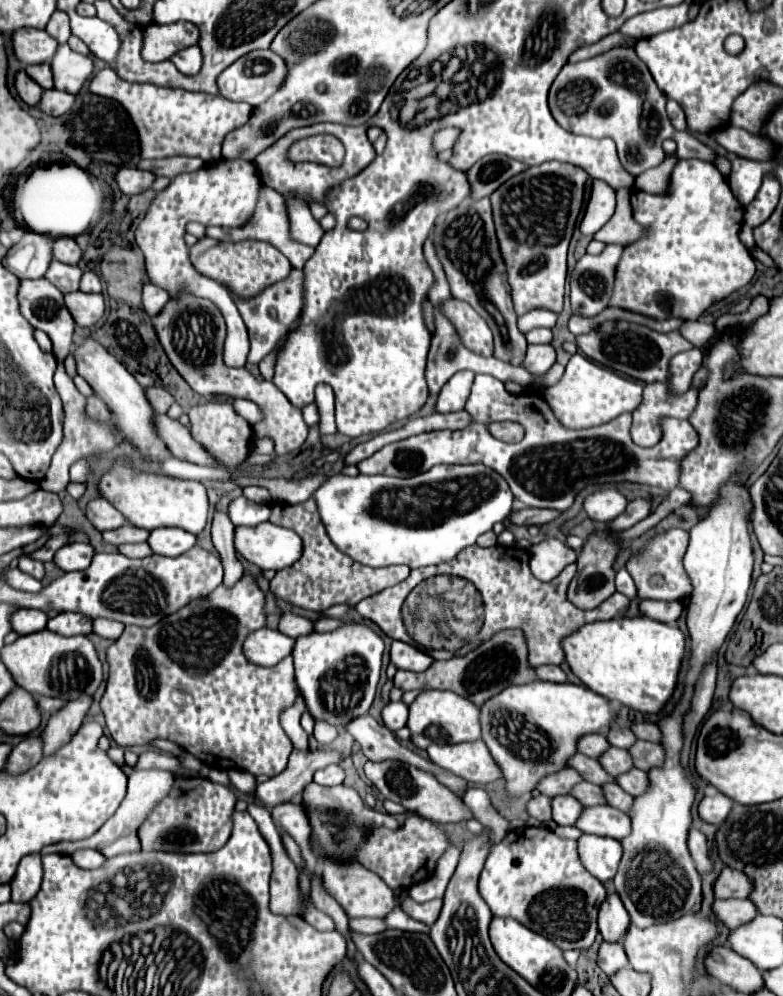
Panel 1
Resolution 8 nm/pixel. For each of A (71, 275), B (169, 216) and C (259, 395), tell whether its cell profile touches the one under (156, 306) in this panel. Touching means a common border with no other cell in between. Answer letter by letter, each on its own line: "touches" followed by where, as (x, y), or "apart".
A: apart
B: touches (160, 287)
C: touches (161, 311)

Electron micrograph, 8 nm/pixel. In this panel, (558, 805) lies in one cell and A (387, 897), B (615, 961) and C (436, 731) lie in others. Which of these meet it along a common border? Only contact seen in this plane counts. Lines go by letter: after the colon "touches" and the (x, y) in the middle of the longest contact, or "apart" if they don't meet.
A: apart
B: apart
C: apart

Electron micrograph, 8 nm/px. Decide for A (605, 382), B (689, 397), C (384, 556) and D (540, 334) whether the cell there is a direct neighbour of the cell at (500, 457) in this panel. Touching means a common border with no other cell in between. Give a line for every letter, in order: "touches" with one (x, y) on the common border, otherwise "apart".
A: touches (578, 428)
B: touches (659, 428)
C: touches (443, 464)
D: apart

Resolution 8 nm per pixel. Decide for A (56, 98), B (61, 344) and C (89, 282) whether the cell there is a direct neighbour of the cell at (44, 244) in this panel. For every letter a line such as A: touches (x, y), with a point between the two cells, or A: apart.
A: apart
B: touches (32, 278)
C: apart

